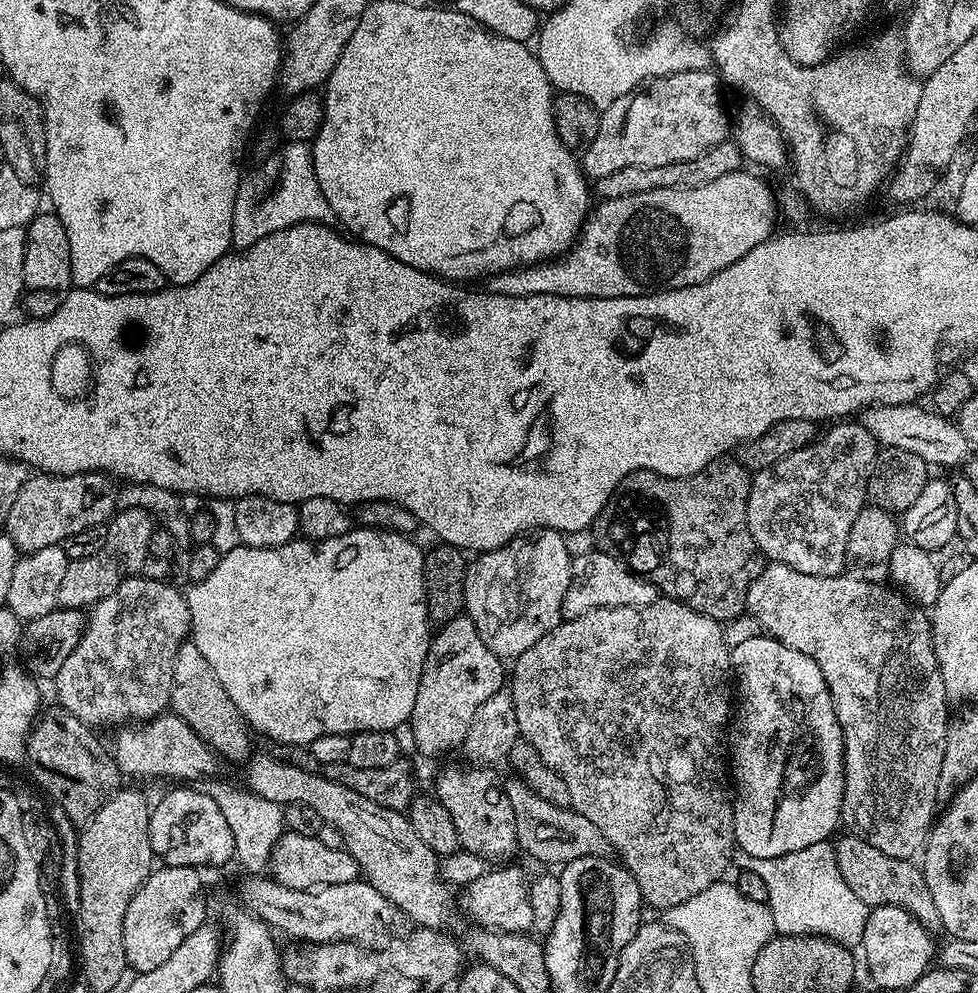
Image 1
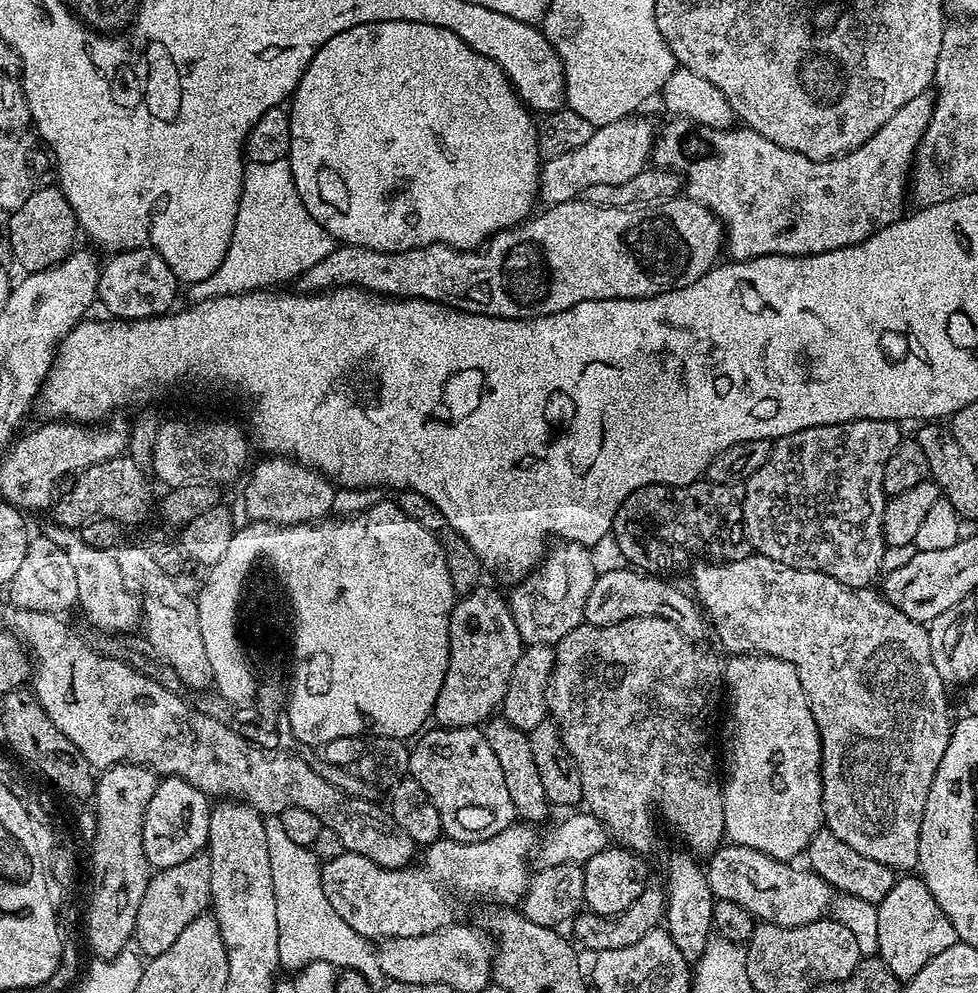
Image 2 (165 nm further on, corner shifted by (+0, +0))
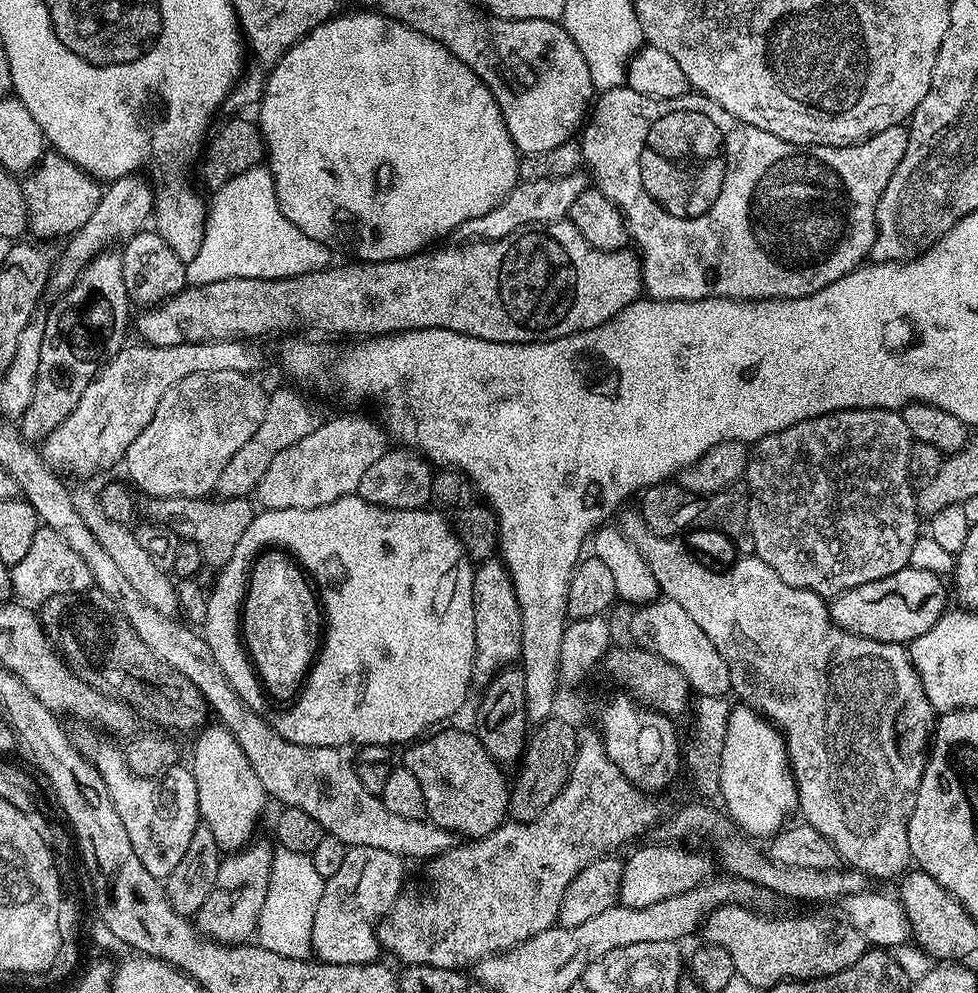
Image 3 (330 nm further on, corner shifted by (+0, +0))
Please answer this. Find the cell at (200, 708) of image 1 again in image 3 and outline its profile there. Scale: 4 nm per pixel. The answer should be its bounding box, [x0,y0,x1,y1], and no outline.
[77,499,178,616]

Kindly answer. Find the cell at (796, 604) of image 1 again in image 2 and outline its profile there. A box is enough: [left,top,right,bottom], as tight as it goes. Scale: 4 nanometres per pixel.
[691,554,953,870]

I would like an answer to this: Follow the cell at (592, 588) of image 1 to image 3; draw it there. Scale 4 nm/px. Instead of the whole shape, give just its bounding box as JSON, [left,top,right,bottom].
[628,598,732,697]

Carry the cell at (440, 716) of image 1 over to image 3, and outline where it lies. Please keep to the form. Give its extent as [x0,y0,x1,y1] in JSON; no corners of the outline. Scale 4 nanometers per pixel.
[472,558,520,686]

